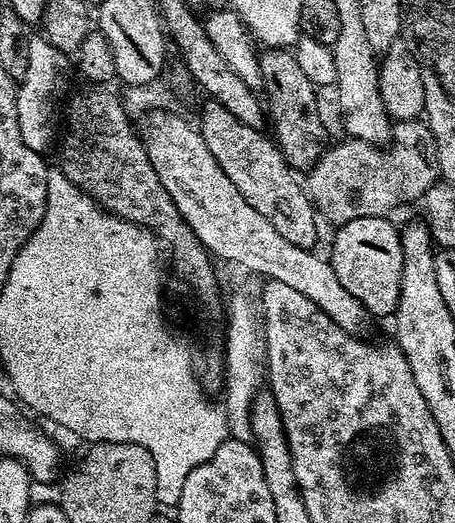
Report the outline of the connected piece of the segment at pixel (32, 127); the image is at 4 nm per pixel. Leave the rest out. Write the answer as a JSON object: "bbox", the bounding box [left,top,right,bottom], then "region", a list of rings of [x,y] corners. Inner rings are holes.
{"bbox":[16,36,72,155],"region":[[[31,36],[28,47],[28,71],[24,79],[17,86],[18,98],[16,99],[16,119],[20,123],[20,136],[32,151],[46,155],[49,149],[56,145],[56,134],[60,125],[54,120],[59,120],[60,106],[64,101],[66,89],[66,72],[72,69],[72,61],[67,54],[62,53],[45,36]]]}

